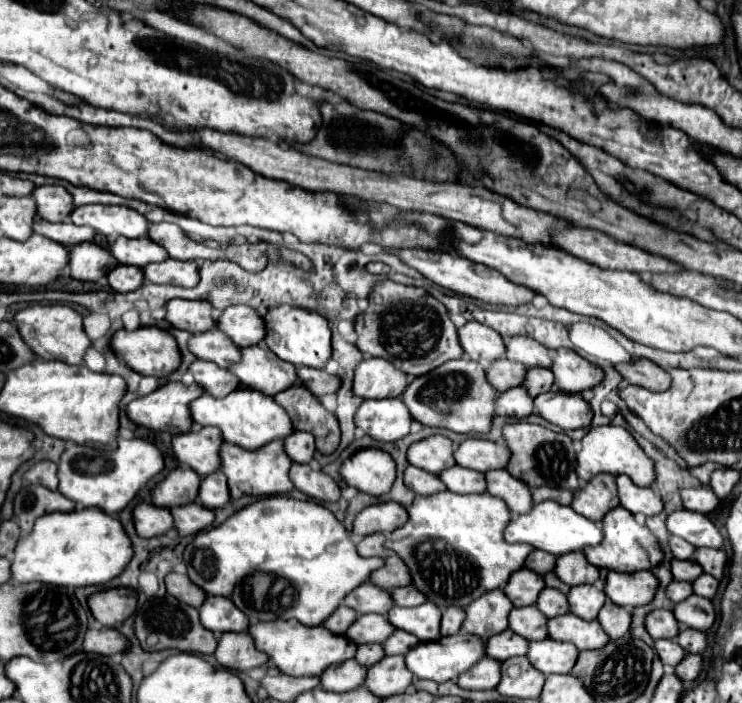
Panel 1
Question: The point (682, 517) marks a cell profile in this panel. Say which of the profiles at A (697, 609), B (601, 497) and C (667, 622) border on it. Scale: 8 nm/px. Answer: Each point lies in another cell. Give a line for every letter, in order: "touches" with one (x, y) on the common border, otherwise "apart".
A: apart
B: apart
C: apart

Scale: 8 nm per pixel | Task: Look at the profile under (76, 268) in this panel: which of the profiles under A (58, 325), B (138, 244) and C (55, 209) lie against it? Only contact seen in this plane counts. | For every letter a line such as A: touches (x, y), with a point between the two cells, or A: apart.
A: apart
B: touches (111, 255)
C: apart

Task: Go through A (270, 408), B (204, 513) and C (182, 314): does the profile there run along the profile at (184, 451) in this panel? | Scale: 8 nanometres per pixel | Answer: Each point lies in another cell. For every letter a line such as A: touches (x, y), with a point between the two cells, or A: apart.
A: touches (215, 428)
B: apart
C: apart

